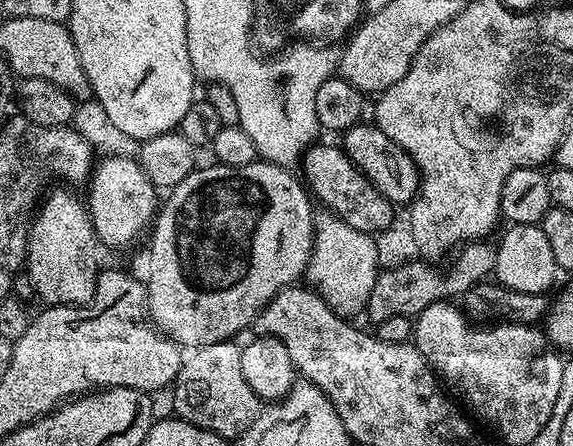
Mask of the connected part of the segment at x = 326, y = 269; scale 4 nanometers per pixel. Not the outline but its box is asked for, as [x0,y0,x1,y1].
[305,213,380,312]

